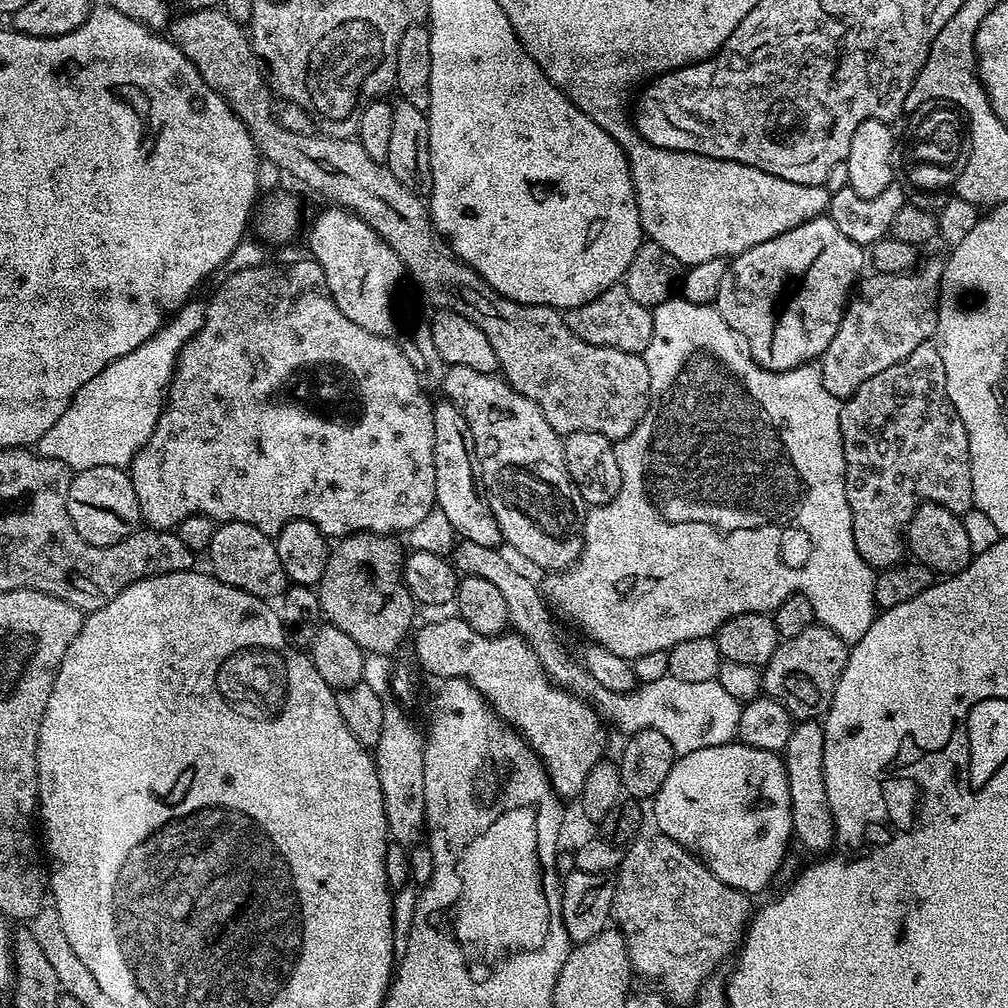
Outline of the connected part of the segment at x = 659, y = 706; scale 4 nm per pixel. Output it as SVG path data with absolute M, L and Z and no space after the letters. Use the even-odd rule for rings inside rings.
M673 676L658 678L658 682L640 684L631 692L606 690L598 683L591 685L586 699L599 714L601 721L610 720L624 734L649 728L658 730L674 746L677 757L693 754L706 747L731 744L737 739L738 718L742 705L730 698L727 690L715 680L710 682L678 682Z

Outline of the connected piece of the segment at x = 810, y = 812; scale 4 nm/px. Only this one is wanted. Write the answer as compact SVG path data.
M804 718L793 727L790 742L786 742L782 759L786 778L790 782L790 802L792 803L792 830L797 841L801 840L806 847L816 854L828 854L833 851L836 842L836 823L830 810L830 802L826 794L826 778L824 777L824 725L819 719Z

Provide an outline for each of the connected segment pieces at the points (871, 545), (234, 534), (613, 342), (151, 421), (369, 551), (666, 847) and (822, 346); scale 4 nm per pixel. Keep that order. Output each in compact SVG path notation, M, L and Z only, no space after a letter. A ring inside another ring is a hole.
M926 342L917 346L911 354L906 354L902 362L894 362L886 370L874 374L874 378L866 378L862 386L853 396L843 401L840 409L840 429L842 430L842 450L846 458L846 502L849 503L850 518L852 519L852 533L854 534L854 546L858 554L874 570L893 568L901 563L906 556L906 529L910 518L916 512L920 504L941 504L946 510L963 514L973 508L972 503L972 479L970 478L970 442L966 434L966 426L962 426L962 418L958 418L958 410L950 402L950 394L946 394L946 366L942 366L942 354L935 343Z
M246 522L221 523L206 550L207 556L212 563L211 575L226 582L226 586L246 590L246 594L254 594L260 600L275 601L275 596L276 599L283 597L290 586L286 570L282 570L282 562L278 559L275 539Z
M623 283L606 289L598 298L586 302L577 308L567 309L563 313L566 326L582 338L582 342L590 342L594 346L610 346L618 350L643 354L646 346L650 346L652 337L652 313L649 308L634 302Z
M203 299L189 300L149 340L142 342L138 350L130 350L130 354L110 362L110 366L94 374L94 378L90 378L90 382L86 382L86 386L82 386L82 390L74 394L66 414L62 414L62 418L58 418L58 422L54 422L54 426L46 430L46 434L42 434L42 438L38 441L40 455L61 460L68 468L76 472L94 466L127 469L132 459L138 454L138 450L146 446L150 434L154 434L154 426L164 413L166 393L169 384L172 383L172 373L176 371L176 361L180 359L180 351L194 339L198 330L204 325L205 307Z
M356 532L353 536L345 536L340 544L328 553L326 570L322 574L318 591L320 593L320 611L323 619L338 630L343 630L358 642L365 654L373 656L392 656L400 643L409 639L413 631L412 619L418 611L410 590L404 585L404 558L406 548L399 544L392 534L377 534L375 532Z
M661 834L653 835L637 838L627 845L624 860L614 876L616 893L612 903L612 920L624 935L633 973L637 977L657 980L659 991L671 1003L673 1000L676 1004L688 1006L712 971L739 949L754 907L745 893L714 878L711 870L678 842Z
M817 214L814 219L794 226L794 230L781 230L778 238L770 238L770 242L731 257L718 286L714 307L736 331L755 364L771 372L785 372L819 361L830 342L834 342L850 293L865 271L864 264L866 268L865 249L850 242L829 216Z

